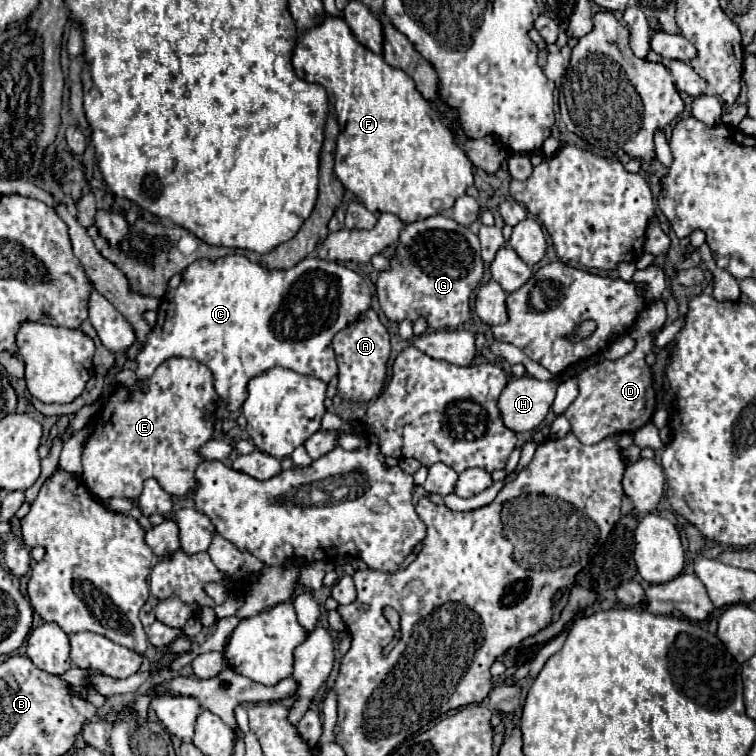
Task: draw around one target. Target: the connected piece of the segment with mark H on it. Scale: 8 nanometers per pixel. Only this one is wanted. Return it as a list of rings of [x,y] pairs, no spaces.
[[[532,376],[512,380],[500,396],[504,424],[514,432],[536,430],[552,408],[558,382],[542,382]]]

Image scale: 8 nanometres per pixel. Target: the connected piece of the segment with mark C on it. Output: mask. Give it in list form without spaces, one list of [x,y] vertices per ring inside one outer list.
[[[242,254],[224,256],[216,262],[196,260],[186,268],[180,286],[168,290],[162,298],[158,322],[138,356],[136,376],[140,380],[150,378],[154,370],[170,358],[194,358],[210,368],[216,394],[226,404],[226,410],[234,412],[246,400],[246,380],[266,368],[290,368],[298,374],[314,376],[328,384],[330,378],[338,374],[334,350],[330,346],[334,334],[346,328],[346,324],[354,322],[368,308],[370,290],[364,278],[338,262],[306,256],[288,270],[268,270],[250,262]]]

